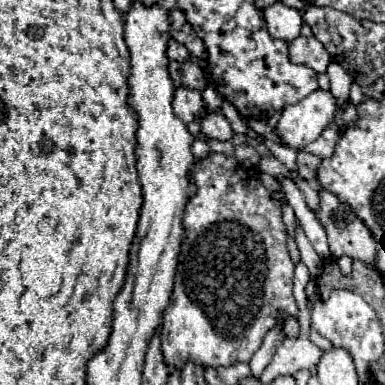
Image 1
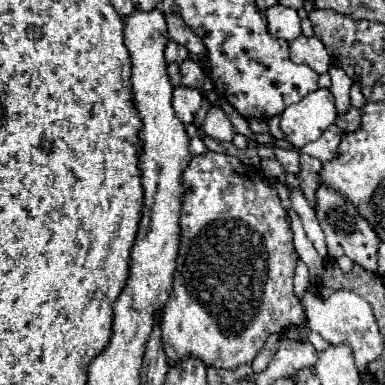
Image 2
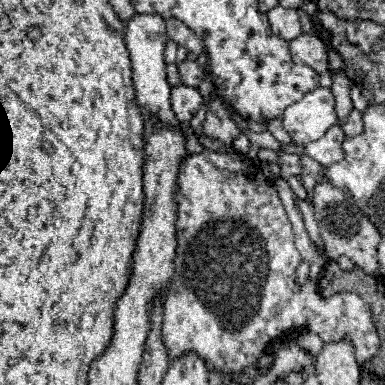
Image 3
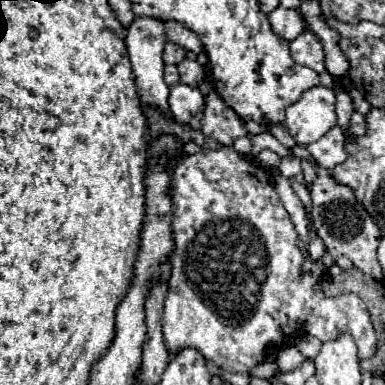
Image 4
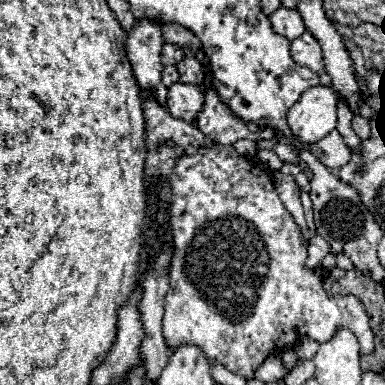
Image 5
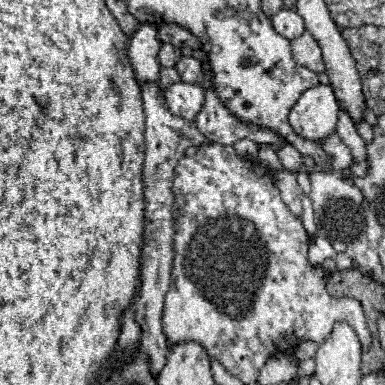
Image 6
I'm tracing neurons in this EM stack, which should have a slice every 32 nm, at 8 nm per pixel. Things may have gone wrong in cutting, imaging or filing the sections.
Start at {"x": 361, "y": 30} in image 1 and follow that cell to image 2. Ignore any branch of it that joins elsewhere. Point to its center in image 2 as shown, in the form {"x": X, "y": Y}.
{"x": 379, "y": 57}

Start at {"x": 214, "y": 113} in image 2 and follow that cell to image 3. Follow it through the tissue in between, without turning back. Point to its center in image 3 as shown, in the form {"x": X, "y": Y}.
{"x": 218, "y": 125}

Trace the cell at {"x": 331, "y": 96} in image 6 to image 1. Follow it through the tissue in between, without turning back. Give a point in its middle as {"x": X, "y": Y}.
{"x": 301, "y": 124}

